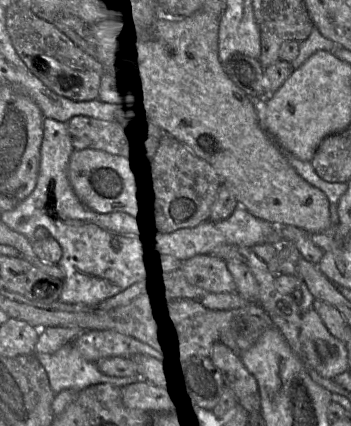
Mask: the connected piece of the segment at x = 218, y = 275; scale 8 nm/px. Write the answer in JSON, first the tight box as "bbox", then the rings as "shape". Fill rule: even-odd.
{"bbox":[182,254,236,292],"shape":[[[198,254],[182,263],[186,280],[209,292],[236,291],[236,285],[224,259],[214,254]]]}

